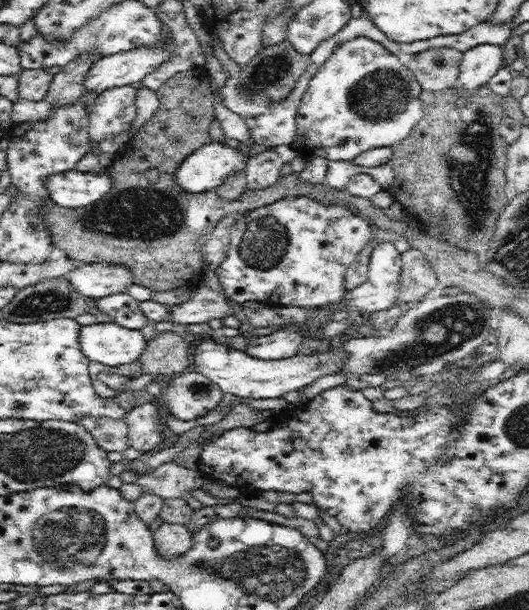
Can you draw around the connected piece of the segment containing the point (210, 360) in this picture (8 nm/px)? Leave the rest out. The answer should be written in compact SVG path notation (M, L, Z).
M215 340L202 341L195 347L195 371L207 377L222 393L232 393L240 397L253 399L270 399L281 397L292 390L304 390L320 377L332 375L347 365L349 353L343 347L333 347L325 344L320 349L308 355L295 353L292 357L264 361L252 358L241 350L222 345Z

